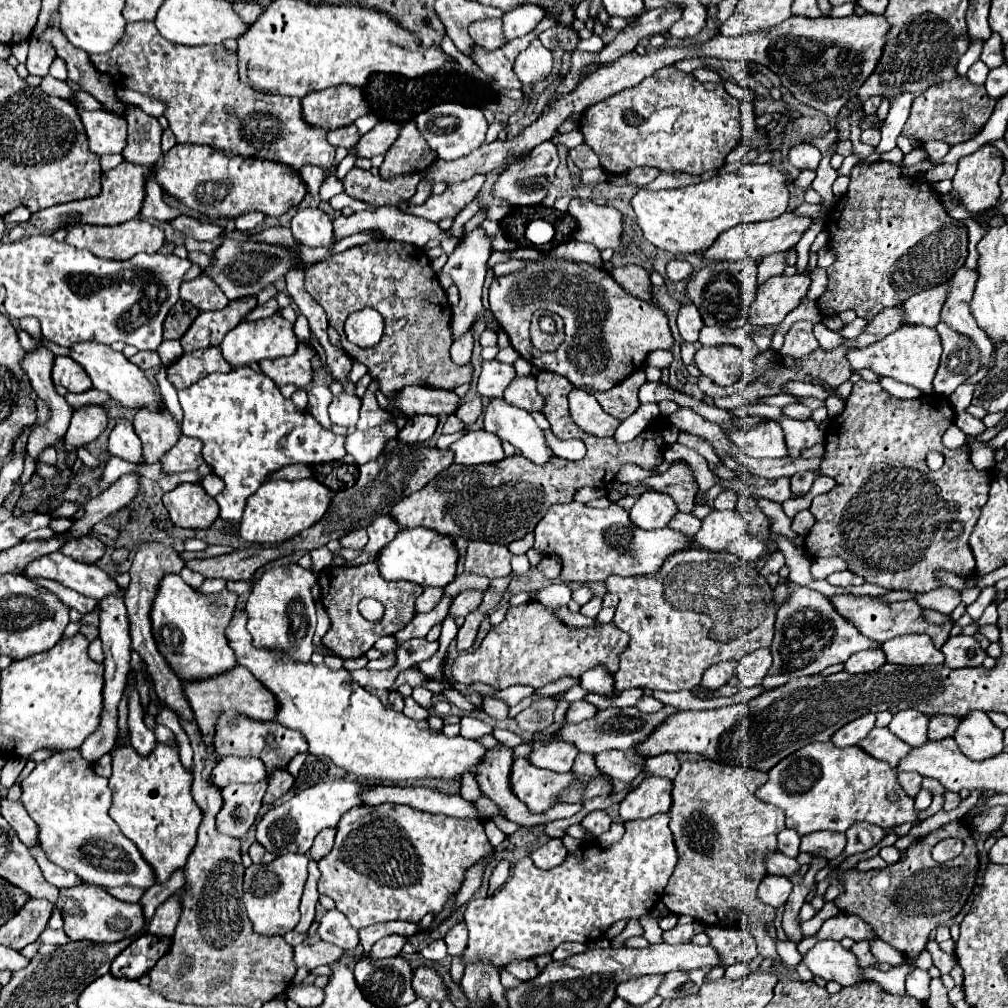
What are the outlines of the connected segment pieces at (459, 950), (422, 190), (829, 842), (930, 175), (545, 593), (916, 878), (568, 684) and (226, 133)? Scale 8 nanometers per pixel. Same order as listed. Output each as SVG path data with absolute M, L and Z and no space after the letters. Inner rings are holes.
M458 922L454 924L446 936L444 936L444 942L448 946L448 954L454 956L454 954L464 954L466 948L468 948L468 930L466 930L466 924L464 922Z
M420 182L418 184L418 190L416 190L416 194L406 202L408 206L418 206L418 204L424 204L426 200L428 200L428 196L430 196L430 182Z
M818 832L818 834L802 836L800 850L808 854L820 854L826 860L832 860L844 854L844 846L846 846L846 836L842 832L834 832L834 834Z
M940 164L936 166L934 170L926 172L926 180L928 182L940 182L940 180L946 180L946 178L952 178L956 174L956 164Z
M550 584L550 586L544 586L536 592L532 592L530 596L534 602L542 604L548 612L556 614L558 608L562 606L568 606L568 602L572 600L572 592L566 584Z
M950 822L918 838L914 844L910 844L906 856L902 856L896 864L884 870L846 870L840 876L840 884L844 886L844 890L834 900L834 904L846 914L860 916L880 940L888 942L908 960L916 960L926 946L930 932L938 924L954 918L968 900L976 882L976 870L978 858L970 828L962 822ZM944 838L960 838L964 842L964 850L954 860L940 864L932 858L930 852Z
M564 676L564 678L558 678L556 682L552 682L552 684L544 686L544 688L540 688L538 692L544 694L544 696L552 696L552 694L558 694L558 692L566 692L566 690L570 690L570 688L576 686L576 684L578 684L578 678Z
M132 22L126 26L126 38L122 38L122 46L116 46L110 54L92 54L92 63L96 69L108 74L115 86L130 86L132 90L156 98L166 104L164 116L168 118L170 130L176 136L178 144L206 144L216 150L228 150L238 156L254 156L266 158L274 162L282 162L294 170L302 170L306 164L320 166L328 170L334 162L334 146L326 142L326 132L320 126L308 124L302 116L300 98L278 96L258 92L238 80L236 68L236 52L220 46L178 46L160 36L154 22Z

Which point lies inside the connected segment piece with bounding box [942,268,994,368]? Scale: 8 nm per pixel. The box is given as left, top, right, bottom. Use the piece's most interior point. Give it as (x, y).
(956, 313)

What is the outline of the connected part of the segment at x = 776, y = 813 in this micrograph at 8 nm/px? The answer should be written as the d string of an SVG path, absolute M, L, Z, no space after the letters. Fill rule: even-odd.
M700 760L700 762L684 762L680 766L678 776L674 778L674 790L672 790L672 810L670 810L670 830L674 834L674 842L678 848L678 864L674 874L670 876L670 882L666 886L664 904L674 914L688 914L696 922L714 926L714 924L726 924L726 926L740 926L742 930L750 932L756 938L758 952L764 958L772 960L772 970L782 970L782 960L776 956L774 940L766 934L764 924L774 920L776 910L770 910L770 906L762 906L756 896L756 888L766 876L766 866L762 866L762 854L768 850L776 850L776 834L785 828L785 815L782 810L758 800L754 796L754 790L766 782L766 774L754 768L742 768L742 766L726 766L712 760ZM732 908L738 910L738 914L732 914Z

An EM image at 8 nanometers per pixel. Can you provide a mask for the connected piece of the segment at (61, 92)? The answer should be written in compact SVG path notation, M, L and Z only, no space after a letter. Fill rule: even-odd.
M50 74L42 78L40 88L42 88L48 96L58 96L58 98L66 98L66 100L70 100L70 98L72 98L72 94L74 94L66 82L60 82L60 80L52 78Z

